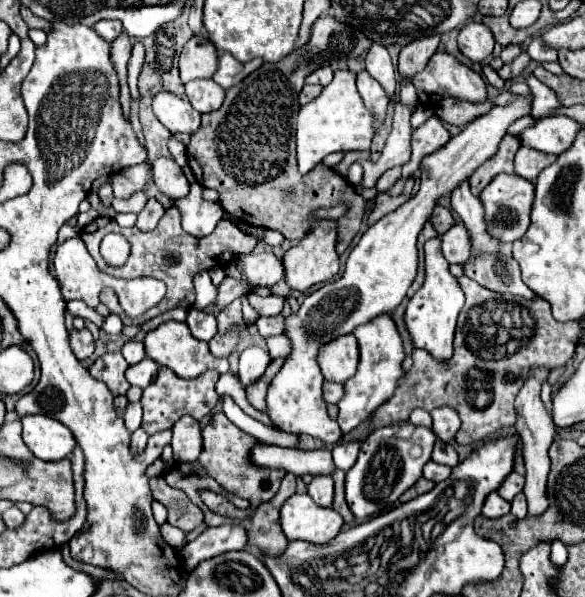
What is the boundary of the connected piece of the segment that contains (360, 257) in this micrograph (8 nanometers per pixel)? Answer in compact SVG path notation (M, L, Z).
M519 96L507 106L491 108L489 114L473 120L461 134L453 136L441 150L425 156L421 160L419 194L409 198L401 208L387 214L371 228L367 228L357 246L351 250L343 276L335 282L325 284L317 292L305 296L303 304L299 306L299 312L289 314L285 318L283 334L291 342L291 354L285 358L281 370L271 380L267 390L267 414L279 430L293 434L309 434L313 438L323 440L325 444L337 444L337 440L341 440L343 434L337 428L337 422L333 422L327 416L327 402L323 398L325 378L317 364L319 350L337 336L351 334L357 326L371 322L375 316L393 312L403 302L411 282L417 276L419 266L417 236L423 224L431 218L437 200L453 192L487 158L491 158L497 152L497 144L505 136L507 128L508 134L518 136L525 128L535 123L535 117L527 116L529 112L531 98Z

